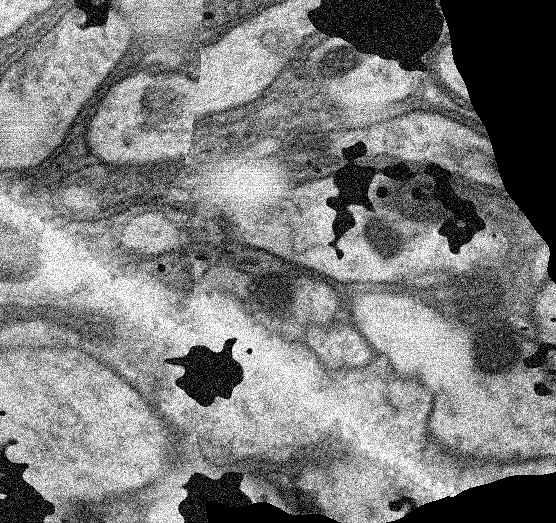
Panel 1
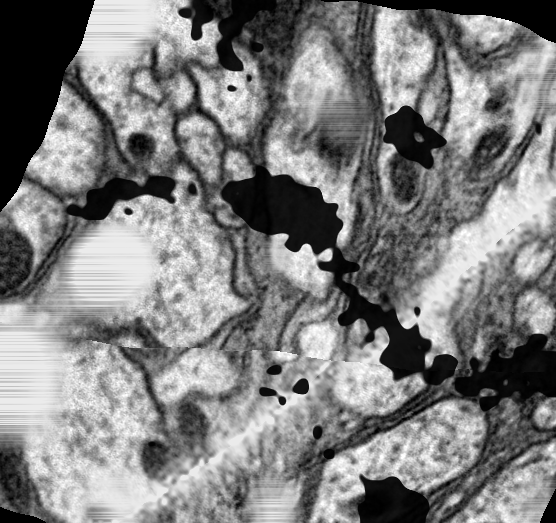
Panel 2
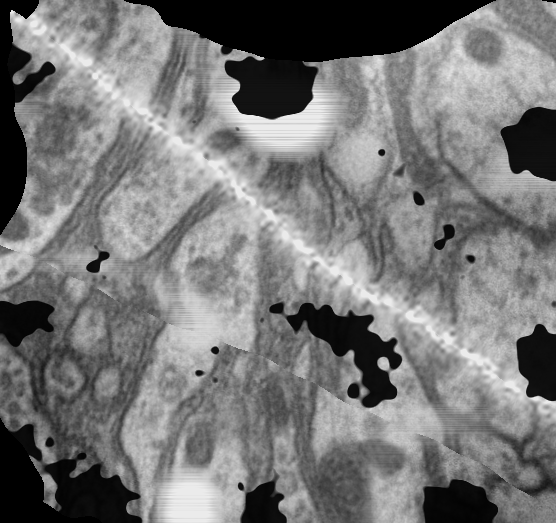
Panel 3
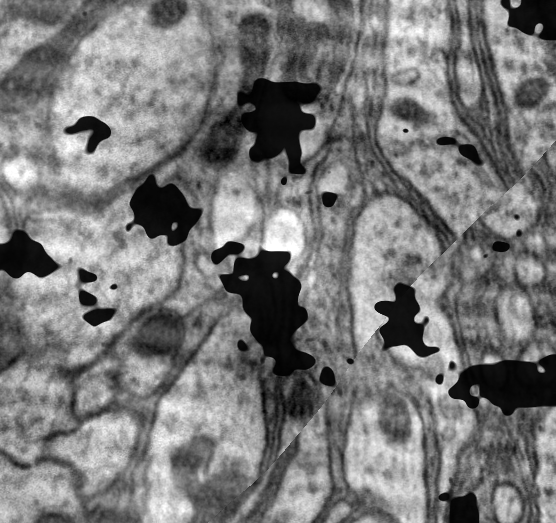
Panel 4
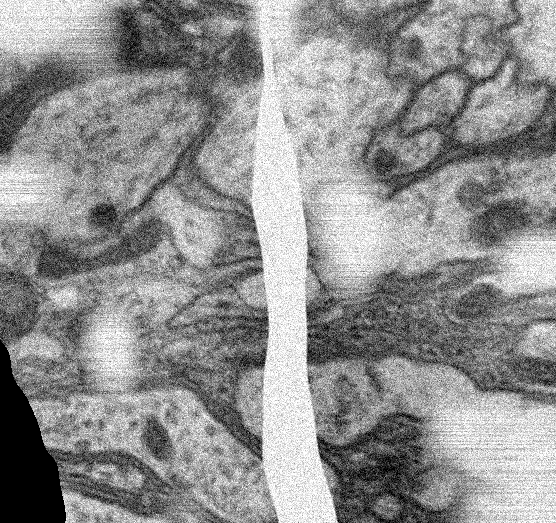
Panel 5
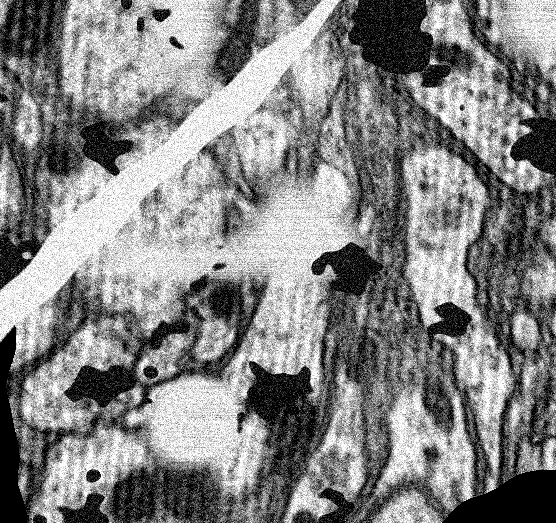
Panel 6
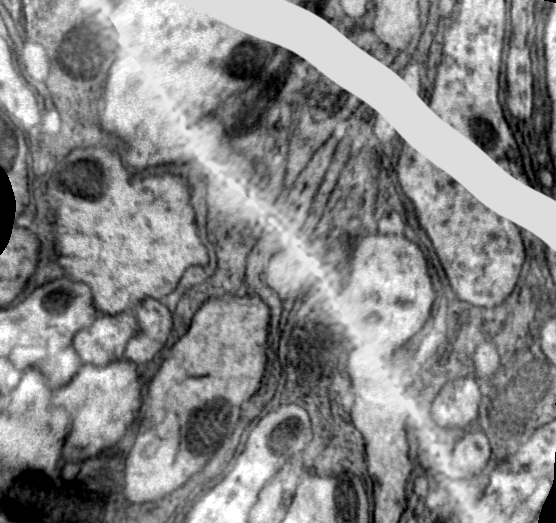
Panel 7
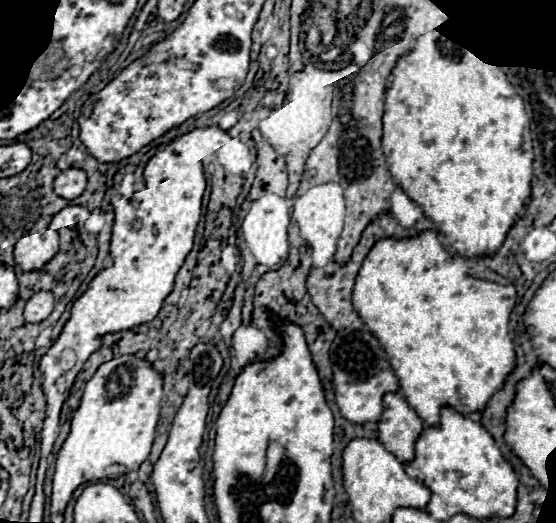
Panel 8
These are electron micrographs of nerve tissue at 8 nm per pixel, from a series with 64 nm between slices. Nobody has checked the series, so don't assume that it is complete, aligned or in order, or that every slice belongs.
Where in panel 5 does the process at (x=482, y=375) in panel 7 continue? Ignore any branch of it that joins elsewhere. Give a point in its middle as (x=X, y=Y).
(x=389, y=508)

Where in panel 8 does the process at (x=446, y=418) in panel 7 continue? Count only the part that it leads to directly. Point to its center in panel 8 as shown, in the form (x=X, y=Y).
(x=32, y=249)

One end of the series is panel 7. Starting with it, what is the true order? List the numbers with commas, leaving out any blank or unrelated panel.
7, 2, 5, 6, 3, 1, 4, 8

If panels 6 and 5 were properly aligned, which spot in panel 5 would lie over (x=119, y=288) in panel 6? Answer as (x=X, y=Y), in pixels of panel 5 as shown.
(x=364, y=65)

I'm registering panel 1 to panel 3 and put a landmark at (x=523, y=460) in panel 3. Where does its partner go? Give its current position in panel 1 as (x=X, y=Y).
(x=388, y=352)

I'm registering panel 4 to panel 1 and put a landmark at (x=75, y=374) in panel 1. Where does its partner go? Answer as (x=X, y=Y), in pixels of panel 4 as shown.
(x=181, y=113)

